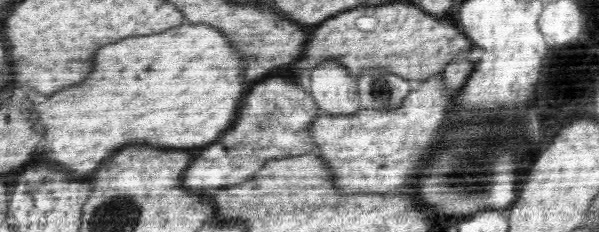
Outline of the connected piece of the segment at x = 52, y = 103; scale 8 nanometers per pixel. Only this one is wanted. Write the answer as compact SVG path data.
M184 23L161 32L152 32L150 35L121 39L118 43L104 47L104 51L100 51L100 67L96 67L96 71L92 71L92 75L88 79L84 79L84 83L78 83L76 87L68 87L64 91L58 91L48 101L44 101L40 107L34 107L34 110L40 109L40 111L36 111L36 114L40 113L38 117L44 115L43 125L48 123L48 139L44 139L42 155L48 155L48 159L56 159L56 161L64 163L64 167L72 167L72 171L80 171L80 175L86 175L86 173L94 171L96 167L100 167L100 163L104 159L108 159L108 155L112 155L114 151L118 151L120 147L124 147L128 143L156 143L156 147L198 147L198 145L212 143L218 135L222 134L220 133L222 129L228 130L232 123L235 123L242 99L244 99L244 91L246 91L244 71L248 65L228 41L229 39L224 33L210 24Z

